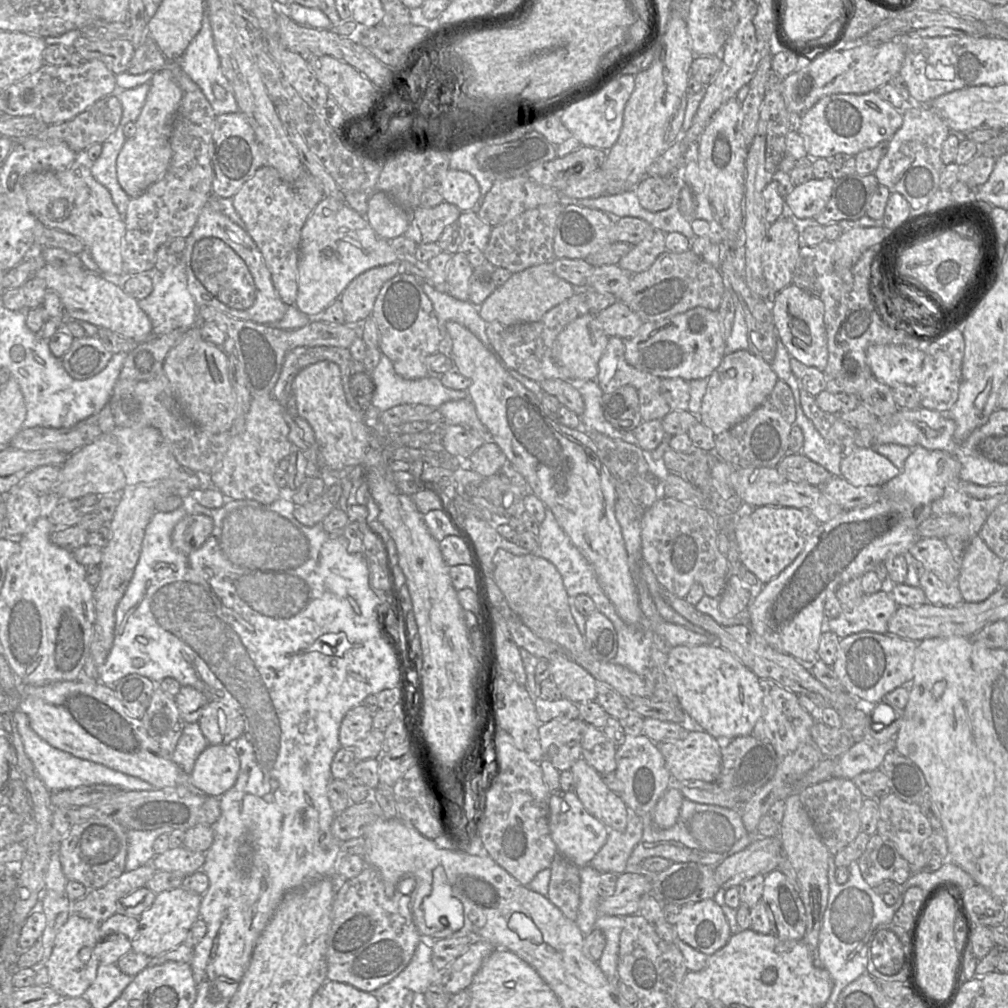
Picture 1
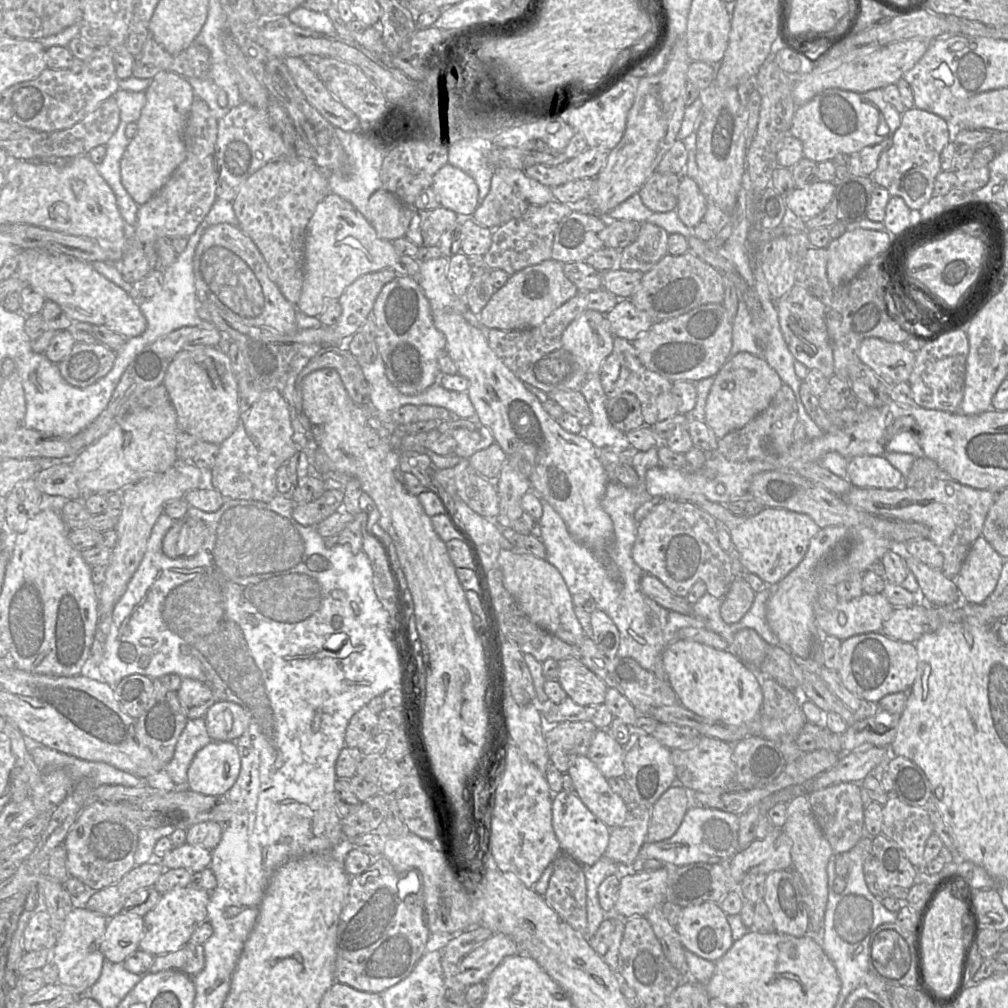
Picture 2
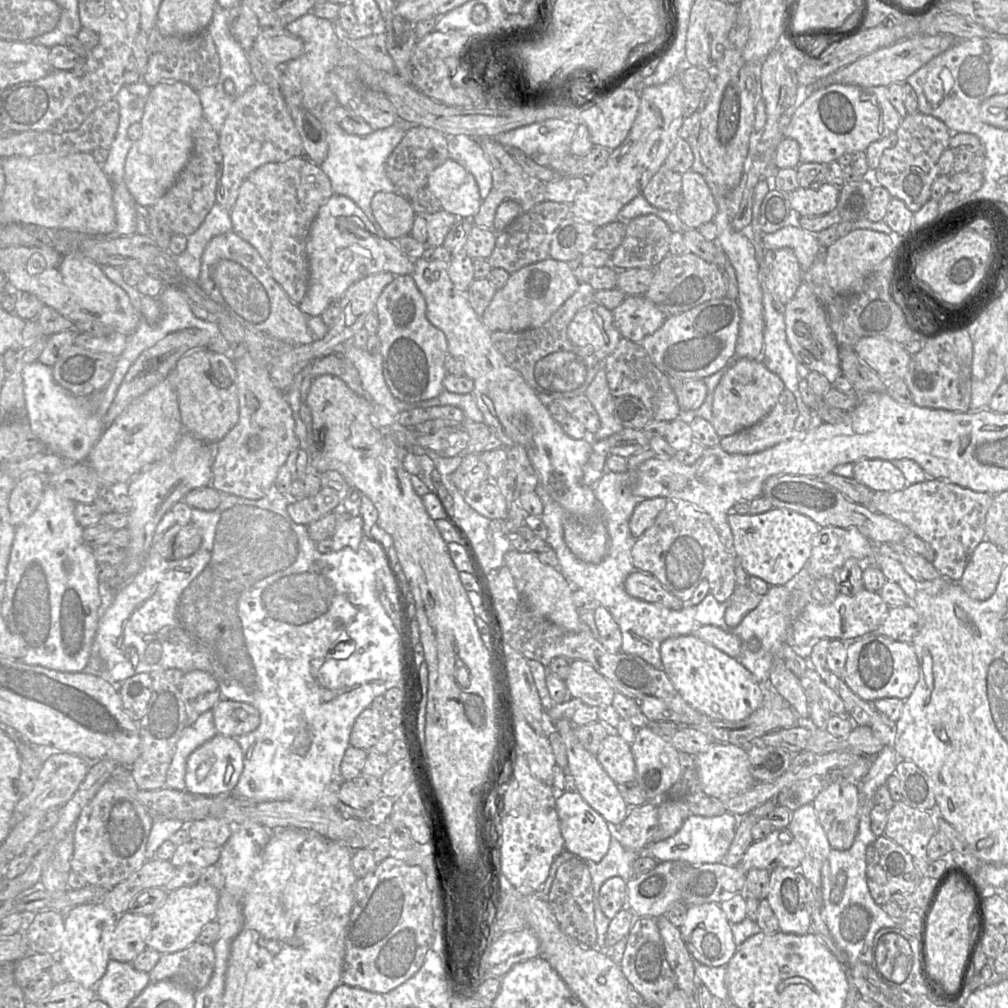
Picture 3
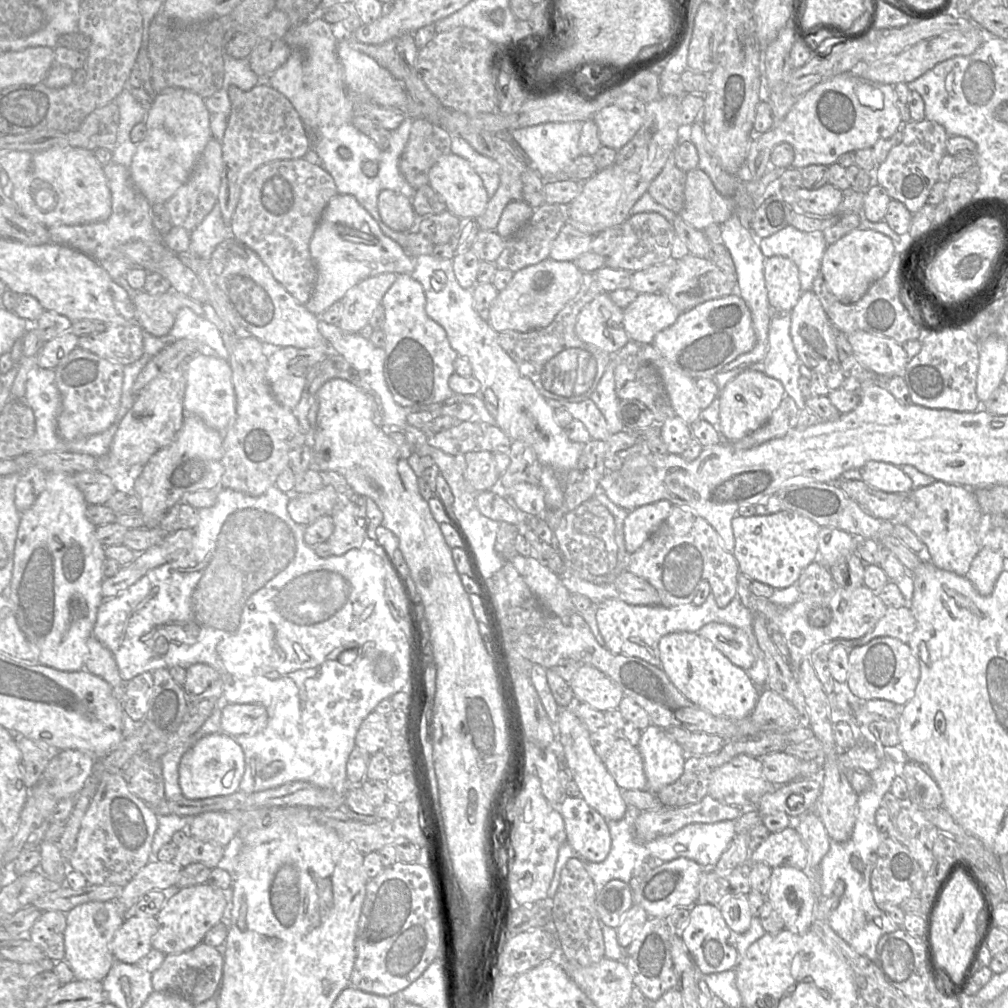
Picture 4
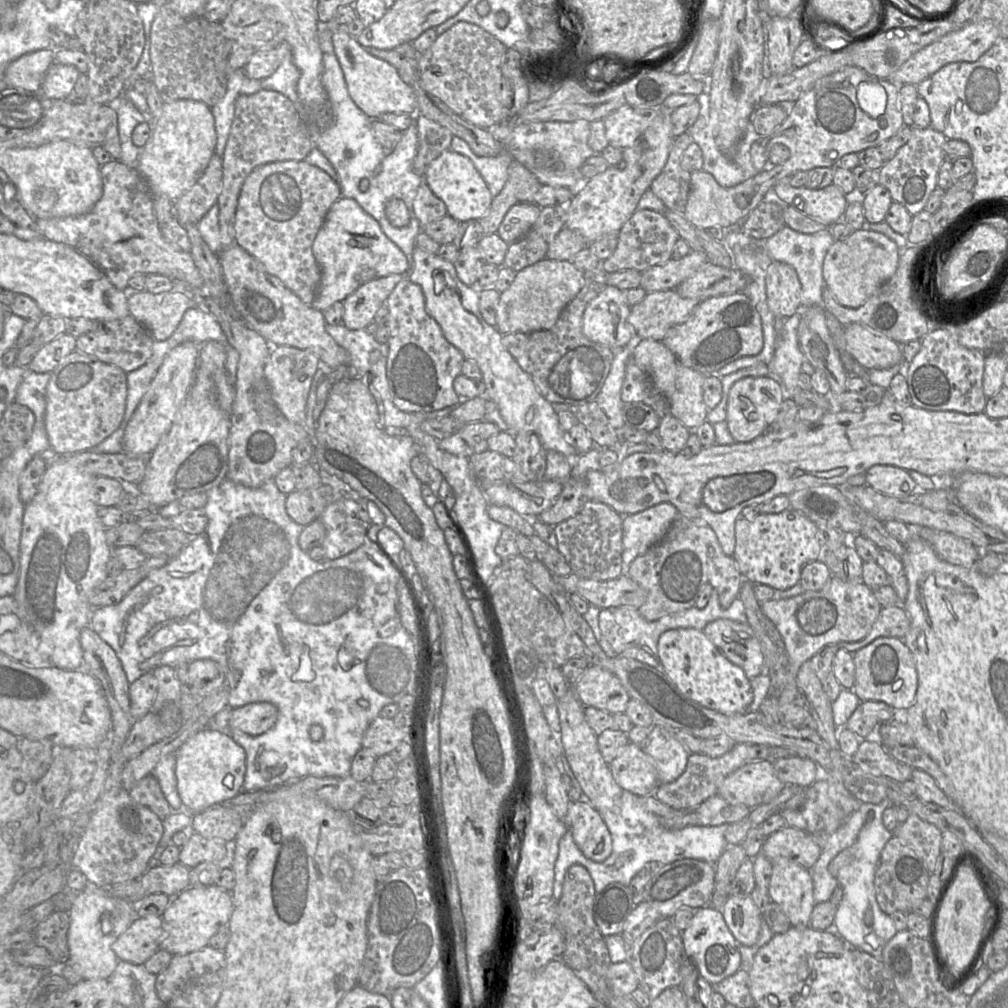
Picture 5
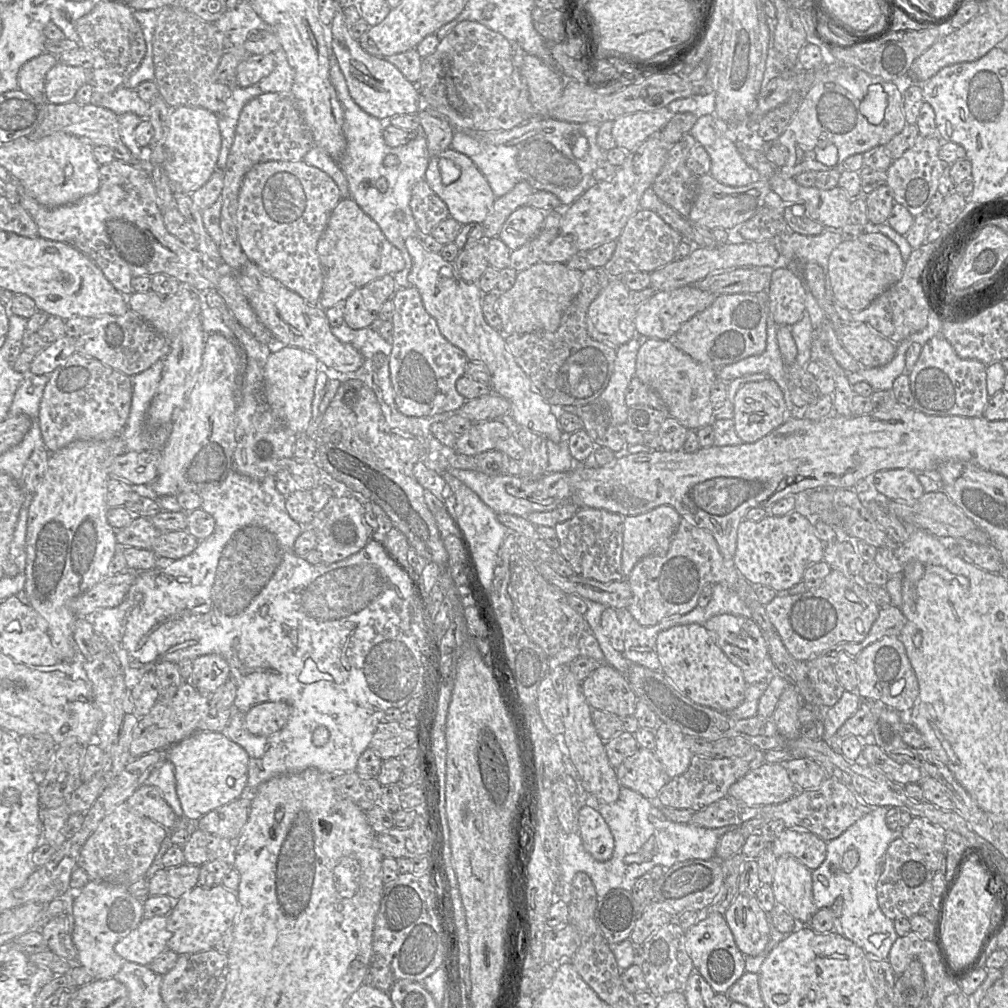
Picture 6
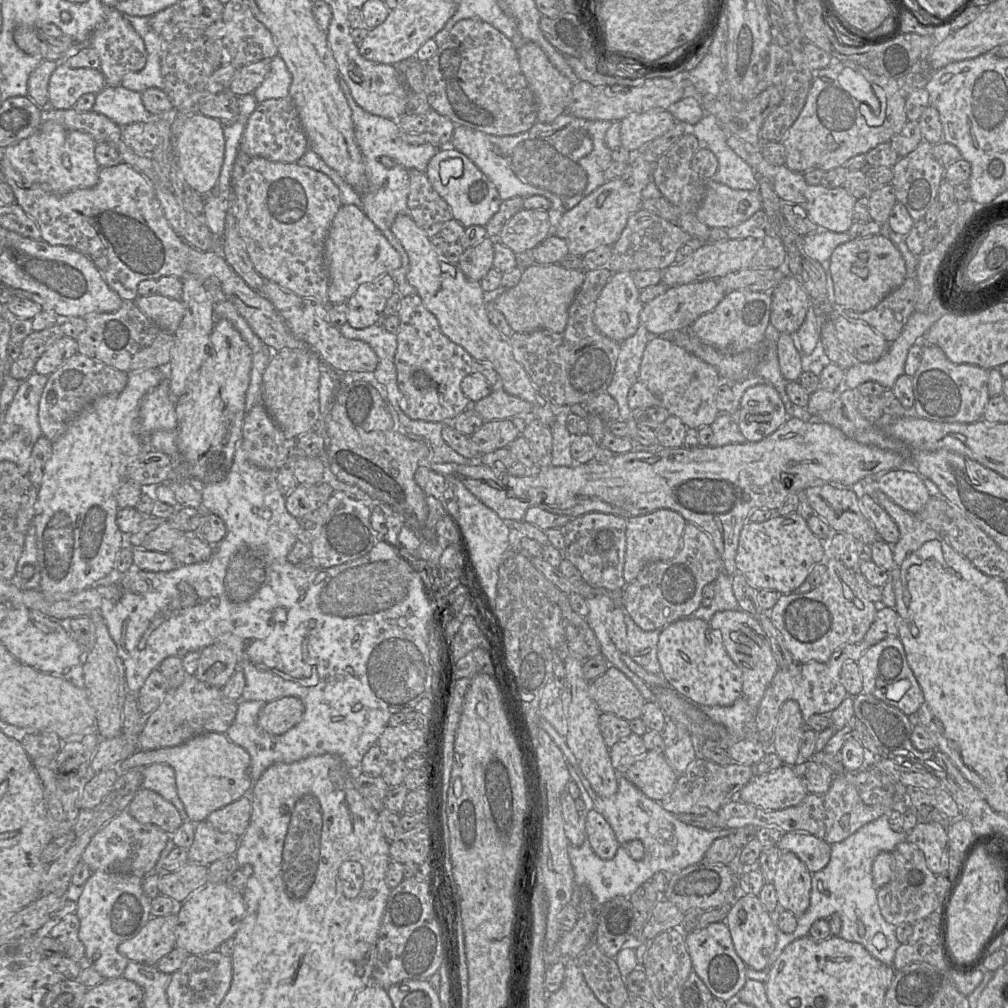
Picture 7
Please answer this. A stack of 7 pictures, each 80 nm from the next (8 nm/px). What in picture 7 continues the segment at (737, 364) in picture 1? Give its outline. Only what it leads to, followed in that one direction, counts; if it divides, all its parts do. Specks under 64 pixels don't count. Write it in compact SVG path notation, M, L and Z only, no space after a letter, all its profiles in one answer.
M764 383L744 392L735 418L747 441L757 442L779 429L788 414L778 391Z

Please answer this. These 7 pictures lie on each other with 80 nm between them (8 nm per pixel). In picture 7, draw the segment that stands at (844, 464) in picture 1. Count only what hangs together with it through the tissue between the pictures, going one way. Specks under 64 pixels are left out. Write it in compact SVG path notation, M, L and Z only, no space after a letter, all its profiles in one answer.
M901 469L879 473L883 473L879 491L911 514L918 514L931 497L919 473Z

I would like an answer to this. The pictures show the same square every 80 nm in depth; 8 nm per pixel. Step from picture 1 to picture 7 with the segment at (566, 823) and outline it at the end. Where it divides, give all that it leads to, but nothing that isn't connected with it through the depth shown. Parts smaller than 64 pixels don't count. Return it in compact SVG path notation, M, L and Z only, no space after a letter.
M595 809L587 813L585 832L592 850L602 859L612 859L619 847L615 833L602 814Z

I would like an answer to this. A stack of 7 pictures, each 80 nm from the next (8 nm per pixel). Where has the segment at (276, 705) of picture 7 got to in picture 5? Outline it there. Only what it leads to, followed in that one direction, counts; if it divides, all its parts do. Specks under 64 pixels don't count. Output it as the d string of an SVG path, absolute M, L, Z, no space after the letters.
M254 702L233 708L229 718L231 729L257 736L271 729L278 719L278 709L270 702Z

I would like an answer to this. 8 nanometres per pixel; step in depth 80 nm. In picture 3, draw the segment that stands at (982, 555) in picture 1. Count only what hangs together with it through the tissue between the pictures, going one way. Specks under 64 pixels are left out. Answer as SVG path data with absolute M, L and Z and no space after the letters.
M984 539L973 551L958 583L972 599L987 600L995 592L1004 566L1003 553Z

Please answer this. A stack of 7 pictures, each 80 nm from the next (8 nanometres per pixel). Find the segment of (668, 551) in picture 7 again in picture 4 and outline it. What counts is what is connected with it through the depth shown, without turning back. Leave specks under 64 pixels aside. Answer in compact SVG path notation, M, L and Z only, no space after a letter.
M660 500L629 511L624 521L625 547L628 553L634 553L668 518L672 504Z

